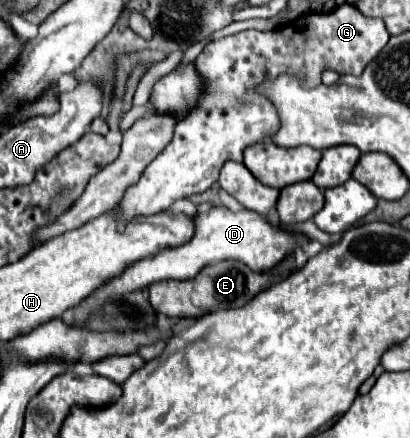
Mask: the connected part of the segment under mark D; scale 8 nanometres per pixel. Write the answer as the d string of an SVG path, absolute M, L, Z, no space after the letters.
M212 207L210 213L196 215L194 223L196 223L196 233L186 245L180 245L174 249L164 249L164 253L158 253L156 257L130 265L120 277L114 277L112 281L102 285L102 289L98 289L88 299L84 299L78 307L74 307L72 309L74 325L84 325L82 321L86 317L100 313L100 307L104 305L104 301L108 301L108 297L114 297L116 293L130 293L132 289L144 289L150 283L162 281L162 279L192 279L192 277L196 277L196 273L200 273L200 269L204 265L212 265L222 259L244 261L252 271L262 273L262 271L272 269L276 263L280 263L284 259L286 253L290 253L298 247L296 235L270 225L266 221L266 217L252 213L248 209L234 213L226 207Z

